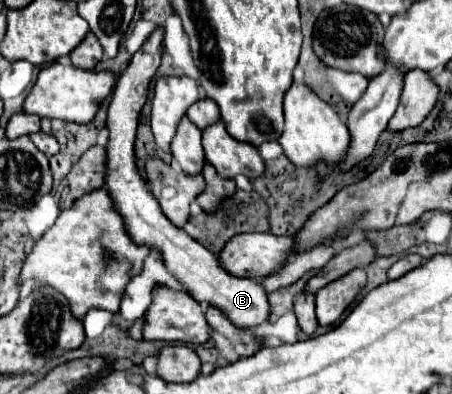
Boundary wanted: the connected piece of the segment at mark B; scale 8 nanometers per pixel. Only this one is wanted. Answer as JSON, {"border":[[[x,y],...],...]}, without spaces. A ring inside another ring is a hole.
{"border":[[[154,30],[148,36],[148,40],[142,44],[142,48],[132,56],[128,68],[120,74],[116,88],[110,96],[108,116],[106,116],[106,128],[108,128],[106,176],[104,176],[106,190],[108,190],[110,198],[114,200],[114,208],[120,214],[130,240],[136,242],[138,246],[148,246],[150,250],[160,252],[168,272],[188,290],[188,294],[192,298],[196,298],[198,302],[208,302],[210,306],[216,306],[238,328],[260,326],[260,324],[268,322],[268,318],[270,318],[270,302],[268,302],[266,290],[260,284],[256,284],[254,280],[230,278],[230,274],[224,272],[222,266],[218,266],[218,260],[212,252],[208,252],[202,244],[192,240],[182,228],[176,228],[164,216],[148,182],[138,172],[136,158],[134,158],[136,126],[138,126],[140,110],[142,110],[146,96],[148,96],[150,80],[160,66],[162,38],[164,38],[162,30]]]}

